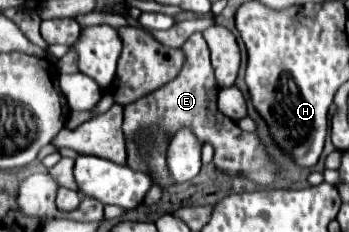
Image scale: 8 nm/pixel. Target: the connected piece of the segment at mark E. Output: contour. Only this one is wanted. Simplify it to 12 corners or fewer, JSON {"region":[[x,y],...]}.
{"region":[[201,32],[177,78],[125,106],[127,164],[147,172],[137,130],[189,126],[215,166],[257,184],[275,172],[255,132],[217,110]]}

